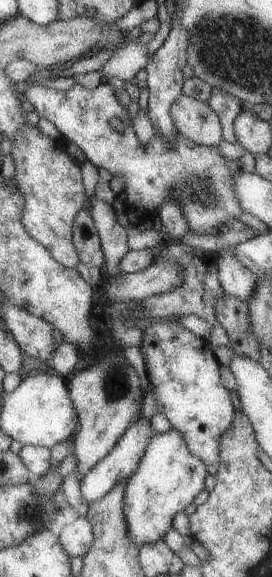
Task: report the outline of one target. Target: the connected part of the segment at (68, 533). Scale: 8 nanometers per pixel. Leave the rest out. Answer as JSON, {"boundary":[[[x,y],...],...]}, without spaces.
{"boundary":[[[81,516],[70,524],[58,527],[57,534],[63,549],[71,558],[83,557],[91,549],[94,540],[91,522]]]}

